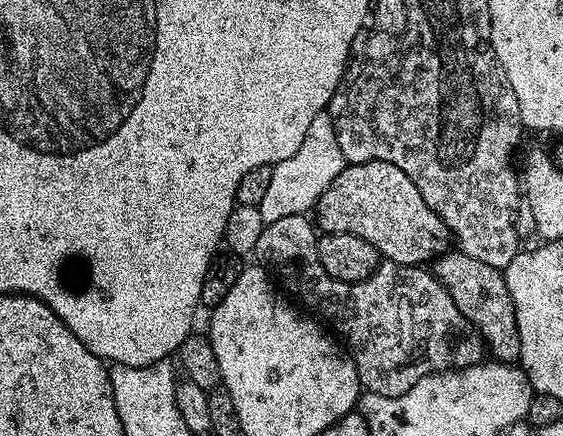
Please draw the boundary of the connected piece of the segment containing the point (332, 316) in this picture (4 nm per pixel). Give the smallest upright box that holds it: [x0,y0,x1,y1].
[252,214,484,398]

